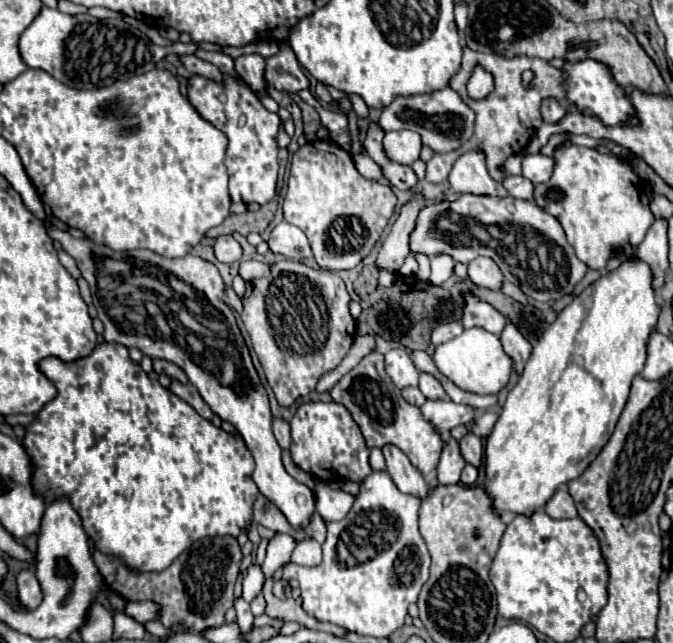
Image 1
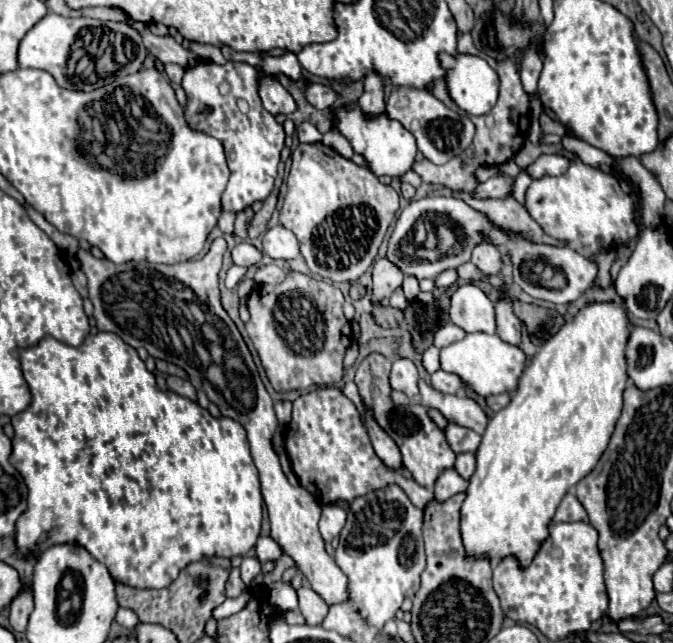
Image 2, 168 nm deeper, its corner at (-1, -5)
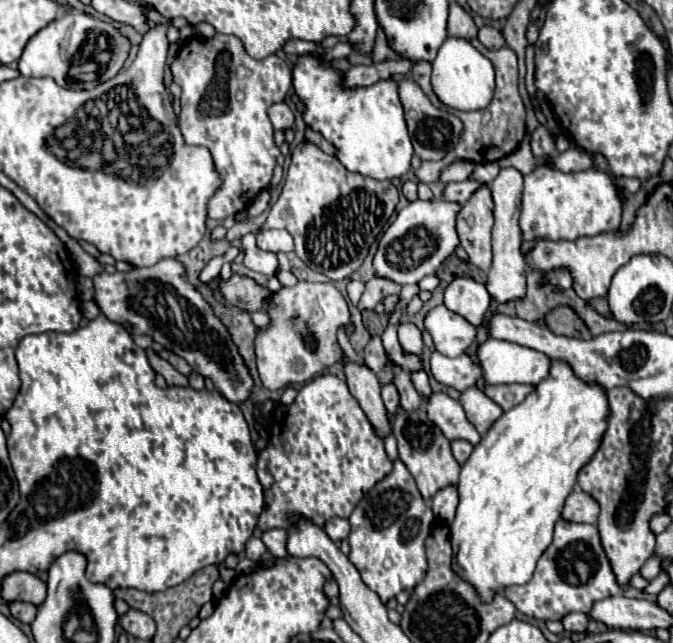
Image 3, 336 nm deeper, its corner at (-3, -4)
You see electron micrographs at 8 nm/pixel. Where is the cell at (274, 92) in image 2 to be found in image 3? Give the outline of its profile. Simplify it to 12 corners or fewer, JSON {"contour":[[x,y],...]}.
{"contour":[[276,103],[268,109],[276,129],[294,125],[294,113],[286,103]]}

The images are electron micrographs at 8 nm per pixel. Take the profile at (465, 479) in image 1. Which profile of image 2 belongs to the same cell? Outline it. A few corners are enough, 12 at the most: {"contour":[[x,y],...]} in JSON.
{"contour":[[472,452],[456,456],[456,470],[464,480],[472,476],[476,458]]}

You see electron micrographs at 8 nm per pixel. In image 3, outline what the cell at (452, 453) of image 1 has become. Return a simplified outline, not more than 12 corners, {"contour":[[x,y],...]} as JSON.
{"contour":[[446,485],[432,497],[436,519],[448,525],[458,507],[458,487]]}

